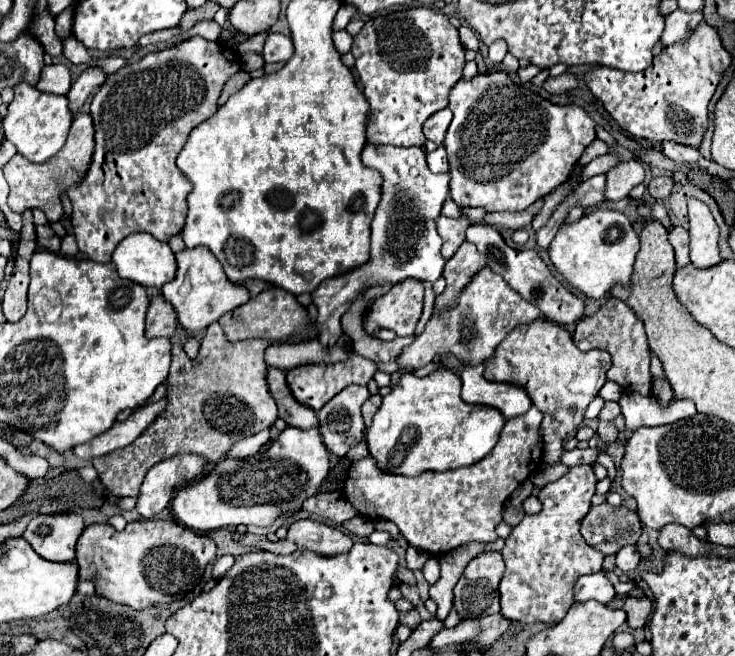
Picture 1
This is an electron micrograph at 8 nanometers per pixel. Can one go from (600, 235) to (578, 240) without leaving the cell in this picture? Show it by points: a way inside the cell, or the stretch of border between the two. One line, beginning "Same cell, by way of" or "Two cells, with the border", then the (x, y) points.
Same cell, by way of (589, 235)

